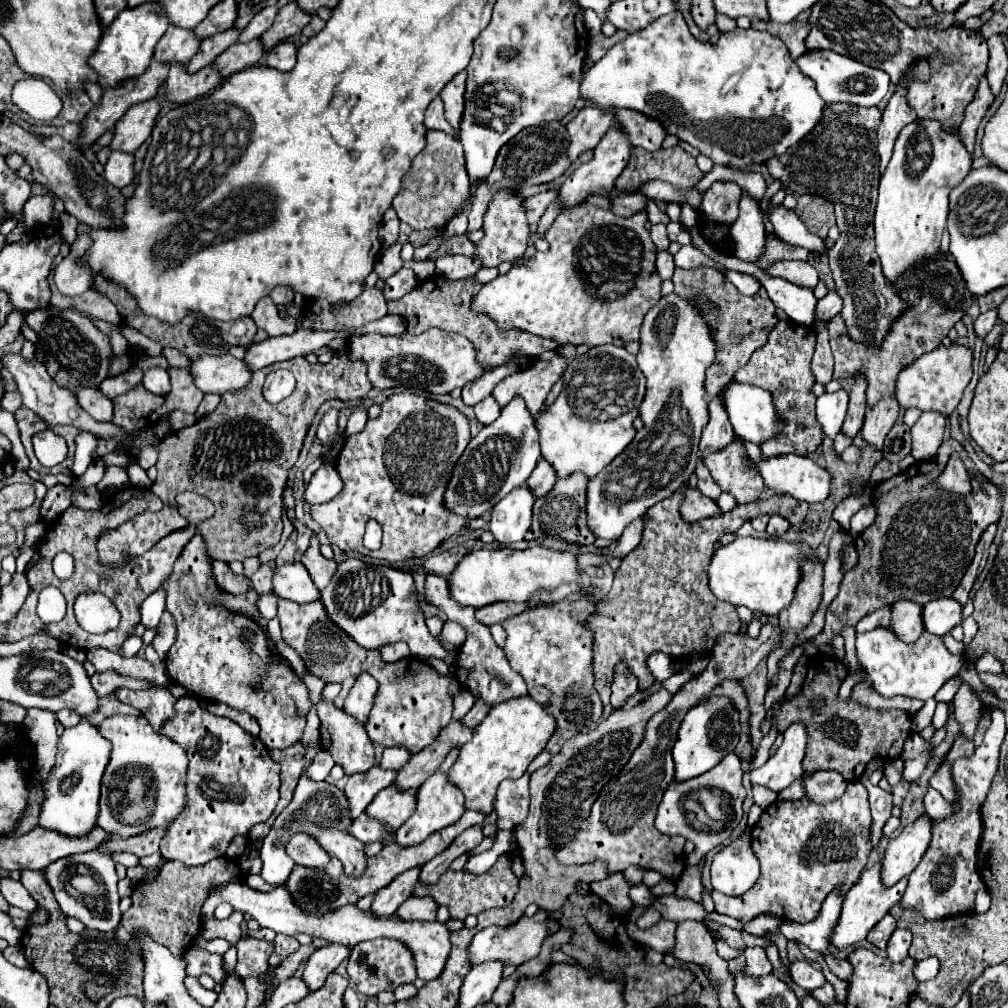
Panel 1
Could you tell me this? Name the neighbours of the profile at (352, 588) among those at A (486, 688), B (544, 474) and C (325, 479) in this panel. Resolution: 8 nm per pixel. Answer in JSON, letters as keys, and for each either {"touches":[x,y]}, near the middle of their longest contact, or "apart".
{"A":{"touches":[454,662]},"B":"apart","C":"apart"}

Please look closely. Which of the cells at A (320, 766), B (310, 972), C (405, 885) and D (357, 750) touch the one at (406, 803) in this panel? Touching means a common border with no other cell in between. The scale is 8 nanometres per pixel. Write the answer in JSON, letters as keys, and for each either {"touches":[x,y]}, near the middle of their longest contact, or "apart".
{"A":"apart","B":"apart","C":"apart","D":"apart"}

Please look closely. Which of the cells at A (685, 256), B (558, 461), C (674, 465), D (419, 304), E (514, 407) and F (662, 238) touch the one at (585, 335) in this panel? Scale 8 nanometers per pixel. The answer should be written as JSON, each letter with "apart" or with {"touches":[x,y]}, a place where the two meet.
{"A":"apart","B":{"touches":[607,343]},"C":{"touches":[645,316]},"D":{"touches":[507,328]},"E":"apart","F":{"touches":[653,241]}}

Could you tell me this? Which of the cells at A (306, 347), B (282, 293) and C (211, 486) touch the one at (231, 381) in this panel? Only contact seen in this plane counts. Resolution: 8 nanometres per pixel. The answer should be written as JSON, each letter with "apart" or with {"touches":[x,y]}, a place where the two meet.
{"A":{"touches":[248,365]},"B":"apart","C":{"touches":[245,386]}}

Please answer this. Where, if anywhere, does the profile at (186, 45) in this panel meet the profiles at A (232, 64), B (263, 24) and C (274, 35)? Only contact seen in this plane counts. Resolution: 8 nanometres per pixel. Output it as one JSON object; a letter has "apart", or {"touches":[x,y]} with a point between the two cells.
{"A":"apart","B":"apart","C":"apart"}

